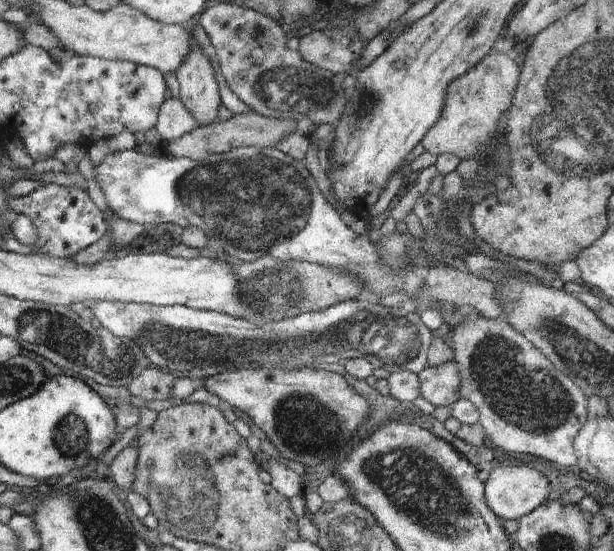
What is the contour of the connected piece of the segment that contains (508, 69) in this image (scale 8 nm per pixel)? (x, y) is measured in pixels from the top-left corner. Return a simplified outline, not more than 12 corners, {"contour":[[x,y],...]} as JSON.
{"contour":[[493,50],[447,88],[421,140],[474,158],[498,134],[520,73]]}

